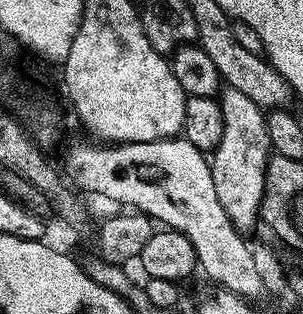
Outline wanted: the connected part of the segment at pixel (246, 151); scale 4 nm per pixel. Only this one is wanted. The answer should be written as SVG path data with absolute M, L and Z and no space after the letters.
M227 86L217 98L223 131L219 146L210 155L213 188L217 188L217 200L221 200L221 208L229 216L229 220L240 232L248 232L260 221L259 209L263 199L265 176L267 175L267 159L273 151L269 144L267 131L267 115L263 107L253 104L249 96L237 92L237 88Z

